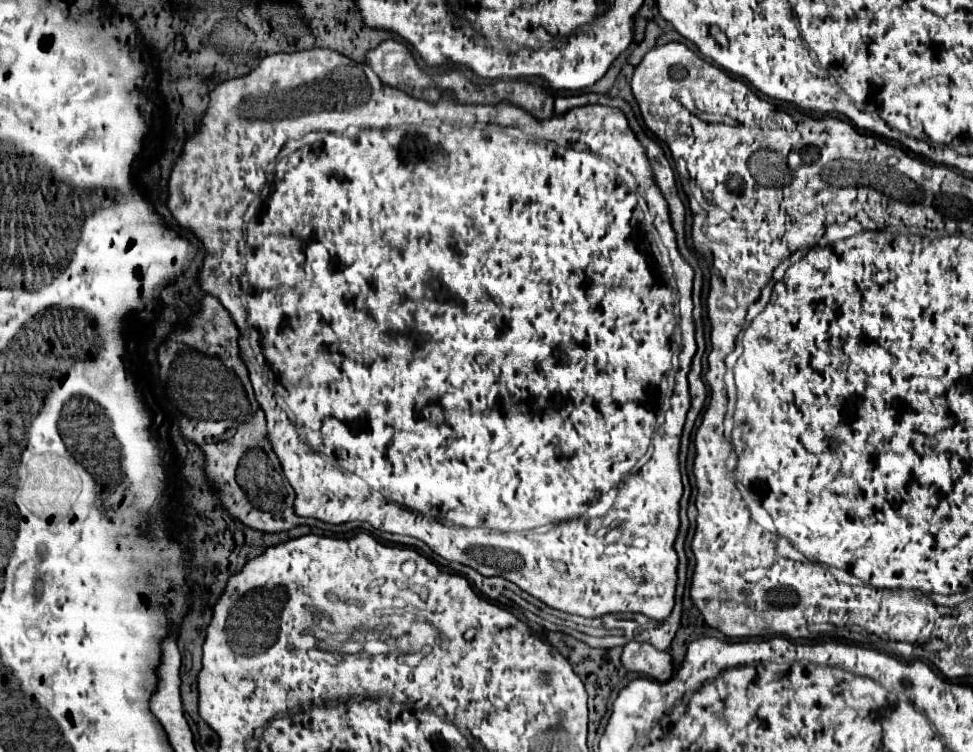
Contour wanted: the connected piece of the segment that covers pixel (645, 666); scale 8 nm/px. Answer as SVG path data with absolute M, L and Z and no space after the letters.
M628 643L622 651L622 667L630 673L646 675L658 681L668 681L672 673L672 657L666 651L656 651L648 643Z

